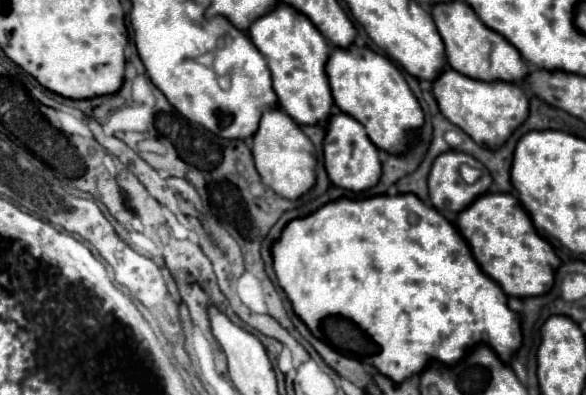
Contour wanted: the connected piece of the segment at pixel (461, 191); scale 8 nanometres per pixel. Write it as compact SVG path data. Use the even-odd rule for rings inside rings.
M449 150L449 152L441 154L433 162L433 168L429 174L431 204L437 210L451 212L451 214L459 214L469 204L473 204L479 196L487 194L489 186L491 186L491 174L487 172L487 168L481 162L477 162L473 156L469 156L465 152L457 152L457 150ZM461 164L479 168L483 172L483 176L475 184L467 184L459 176Z

